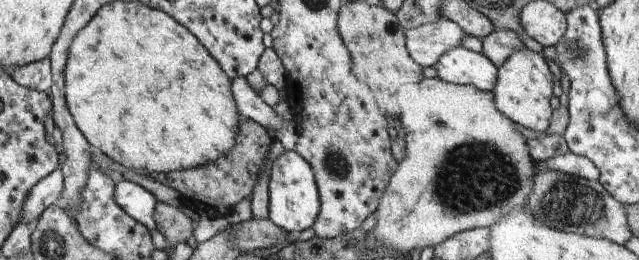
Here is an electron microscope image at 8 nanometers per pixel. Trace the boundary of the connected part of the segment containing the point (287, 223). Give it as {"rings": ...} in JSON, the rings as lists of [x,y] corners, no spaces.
{"rings":[[[287,150],[273,157],[269,177],[269,218],[274,225],[287,232],[298,234],[312,227],[318,219],[320,209],[319,191],[311,165],[296,151]]]}

